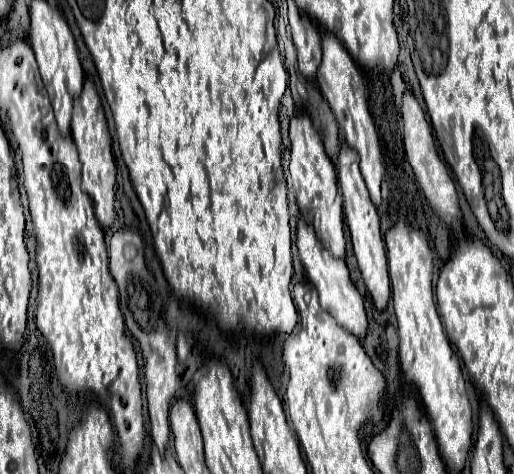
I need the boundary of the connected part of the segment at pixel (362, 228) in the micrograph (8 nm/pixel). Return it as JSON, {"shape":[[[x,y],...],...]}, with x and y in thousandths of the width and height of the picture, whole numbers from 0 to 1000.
{"shape":[[[665,304],[665,312],[661,312],[654,354],[658,354],[658,388],[665,401],[665,418],[669,418],[669,464],[681,481],[681,502],[685,502],[689,536],[696,549],[696,565],[704,574],[704,586],[716,603],[716,616],[720,616],[732,650],[747,654],[755,641],[755,629],[759,629],[759,578],[755,578],[751,519],[747,519],[743,489],[739,489],[739,456],[732,447],[732,435],[720,422],[716,397],[712,397],[708,376],[704,376],[698,329],[673,304]]]}

